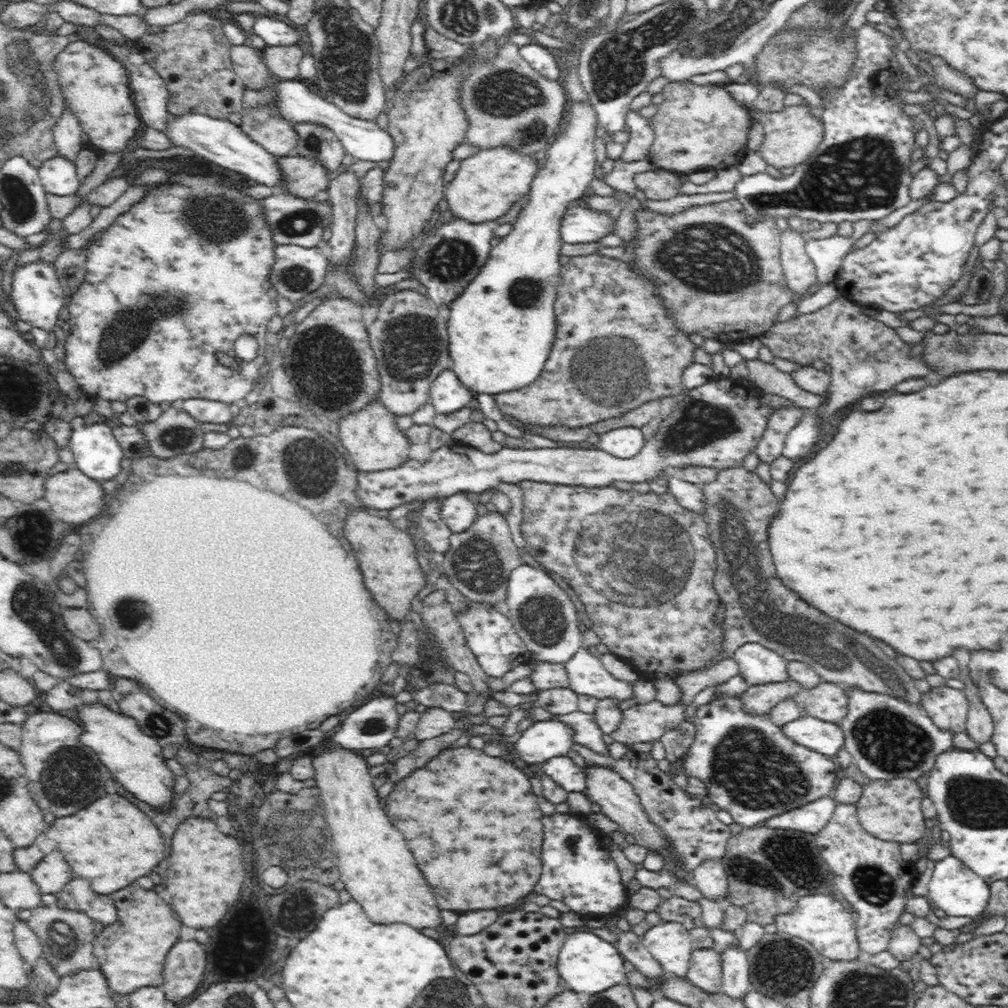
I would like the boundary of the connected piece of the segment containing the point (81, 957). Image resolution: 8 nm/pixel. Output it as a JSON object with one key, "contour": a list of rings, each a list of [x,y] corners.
{"contour":[[[41,904],[31,909],[32,916],[27,920],[30,929],[34,931],[43,948],[43,956],[52,966],[56,967],[58,974],[70,974],[76,970],[88,970],[99,968],[99,962],[93,953],[95,940],[94,921],[85,910],[74,911],[70,908],[62,908],[58,904]]]}

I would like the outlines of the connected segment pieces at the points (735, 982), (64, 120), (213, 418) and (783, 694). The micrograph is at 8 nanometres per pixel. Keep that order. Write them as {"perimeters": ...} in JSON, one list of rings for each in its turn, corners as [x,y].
{"perimeters":[[[[729,948],[721,954],[721,991],[743,1000],[752,991],[749,960],[745,949]]],[[[62,110],[54,125],[54,143],[58,147],[57,156],[64,156],[76,166],[76,157],[82,148],[82,129],[74,113]]],[[[190,398],[182,400],[182,409],[200,422],[212,424],[230,424],[234,418],[230,412],[230,404],[206,398]]],[[[792,679],[784,682],[768,682],[750,685],[750,688],[741,694],[741,699],[746,712],[764,714],[764,712],[770,712],[783,700],[799,698],[803,690],[801,684]]]]}

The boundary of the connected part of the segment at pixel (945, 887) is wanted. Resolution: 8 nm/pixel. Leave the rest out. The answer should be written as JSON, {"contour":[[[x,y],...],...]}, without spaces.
{"contour":[[[949,855],[946,859],[937,862],[933,877],[928,884],[928,900],[932,901],[946,915],[972,918],[982,915],[990,899],[989,884],[973,871],[965,868],[956,857]]]}

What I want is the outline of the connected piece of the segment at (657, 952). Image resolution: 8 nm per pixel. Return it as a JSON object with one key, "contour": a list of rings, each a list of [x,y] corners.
{"contour":[[[656,924],[643,934],[641,941],[667,974],[687,976],[694,948],[690,932],[683,924]]]}

